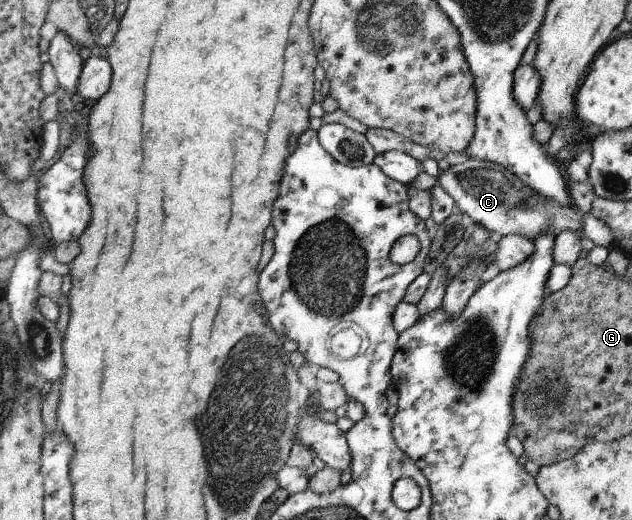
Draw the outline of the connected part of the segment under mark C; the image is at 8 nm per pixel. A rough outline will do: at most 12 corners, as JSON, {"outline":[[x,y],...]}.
{"outline":[[473,157],[439,172],[456,210],[503,237],[572,231],[586,216]]}

